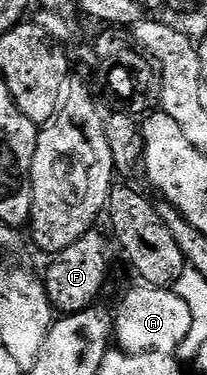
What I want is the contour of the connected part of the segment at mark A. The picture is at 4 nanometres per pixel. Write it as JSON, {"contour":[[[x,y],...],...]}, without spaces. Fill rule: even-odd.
{"contour":[[[139,284],[136,287],[136,290],[131,290],[124,296],[123,303],[119,306],[119,315],[116,313],[113,318],[113,338],[118,349],[131,356],[174,355],[189,332],[187,326],[189,309],[185,306],[184,300],[181,300],[171,288],[146,284]]]}

